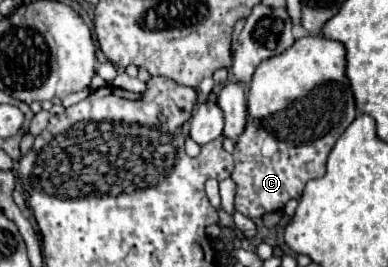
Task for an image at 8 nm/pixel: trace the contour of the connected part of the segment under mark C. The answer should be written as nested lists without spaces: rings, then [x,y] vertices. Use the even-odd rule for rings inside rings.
[[[308,35],[298,39],[284,53],[266,59],[258,65],[248,95],[248,125],[240,135],[234,149],[232,179],[238,185],[236,211],[246,217],[262,217],[266,213],[282,211],[286,201],[300,199],[304,185],[310,179],[318,179],[326,171],[326,157],[332,151],[336,139],[356,119],[356,101],[346,77],[346,47],[340,41],[332,41],[320,35]],[[276,135],[278,149],[268,157],[262,153],[264,139]]]

